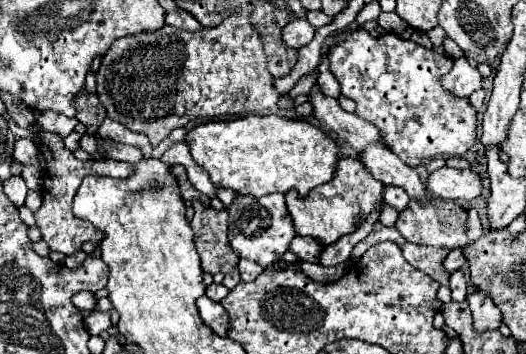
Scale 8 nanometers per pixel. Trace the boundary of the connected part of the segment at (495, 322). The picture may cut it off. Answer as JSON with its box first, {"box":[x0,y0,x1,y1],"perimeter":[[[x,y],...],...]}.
{"box":[468,291,502,331],"perimeter":[[[474,291],[468,295],[468,305],[470,305],[470,311],[474,315],[474,327],[478,331],[484,331],[484,329],[498,329],[500,323],[502,323],[502,313],[500,309],[494,305],[492,297],[484,291]]]}

